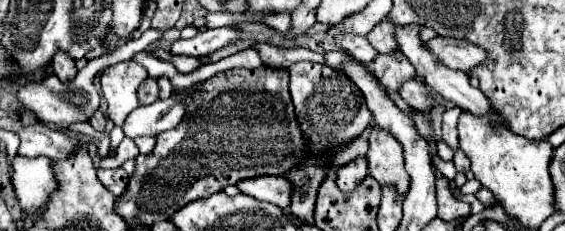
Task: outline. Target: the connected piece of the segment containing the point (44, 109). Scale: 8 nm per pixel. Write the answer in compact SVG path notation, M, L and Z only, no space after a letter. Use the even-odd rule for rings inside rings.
M149 29L149 31L143 33L139 39L123 43L123 45L121 45L117 51L113 51L111 55L103 55L103 57L97 57L97 59L89 61L87 67L81 69L73 81L61 83L55 75L49 75L49 77L43 77L41 81L27 83L25 87L21 87L21 89L17 91L17 97L19 97L19 101L23 103L25 109L35 111L35 115L37 115L37 119L39 119L41 123L57 123L57 125L63 125L63 127L69 127L69 125L73 125L73 123L87 123L89 117L99 109L99 93L97 93L95 85L93 85L93 77L97 75L97 71L99 71L101 67L107 67L107 65L113 65L113 63L131 59L131 55L135 55L137 51L143 51L149 43L157 41L159 37L161 37L159 31Z

